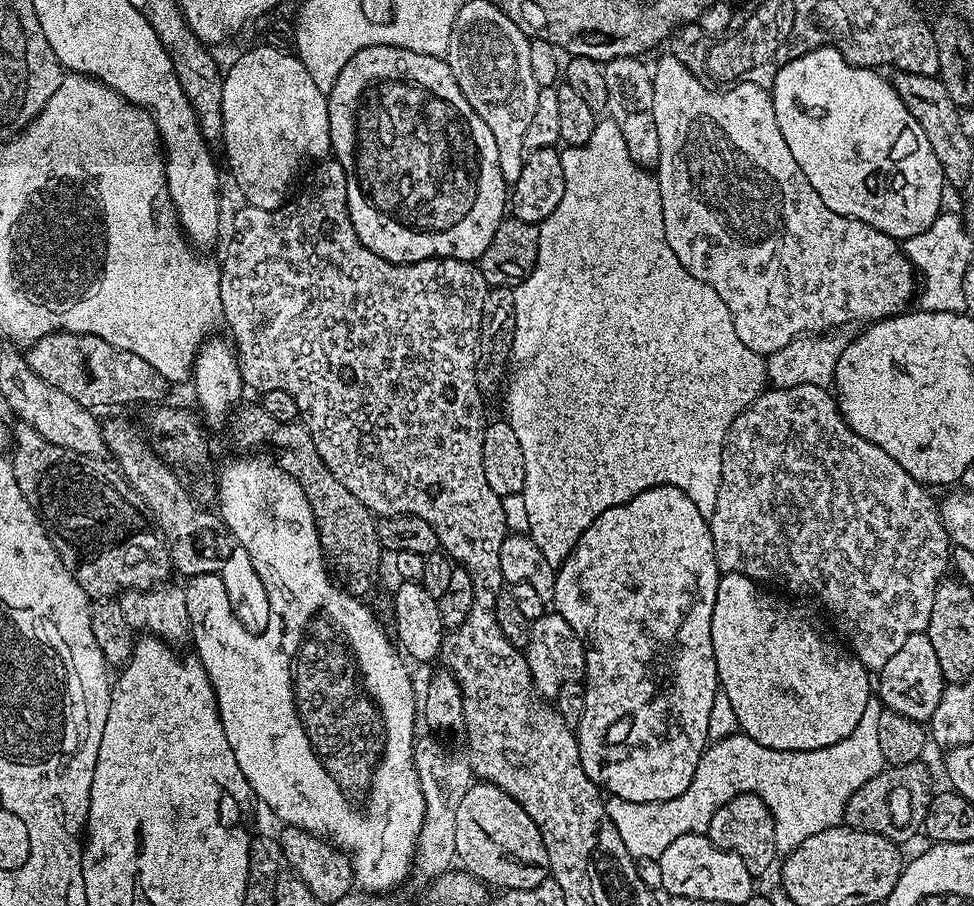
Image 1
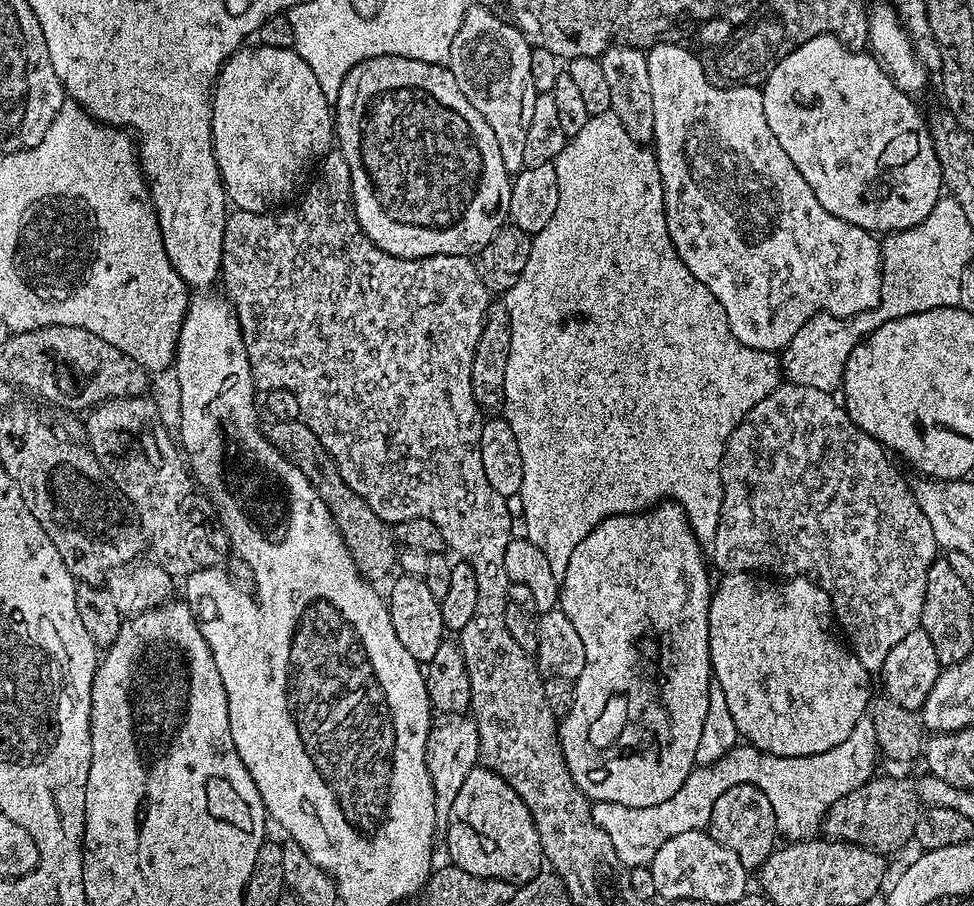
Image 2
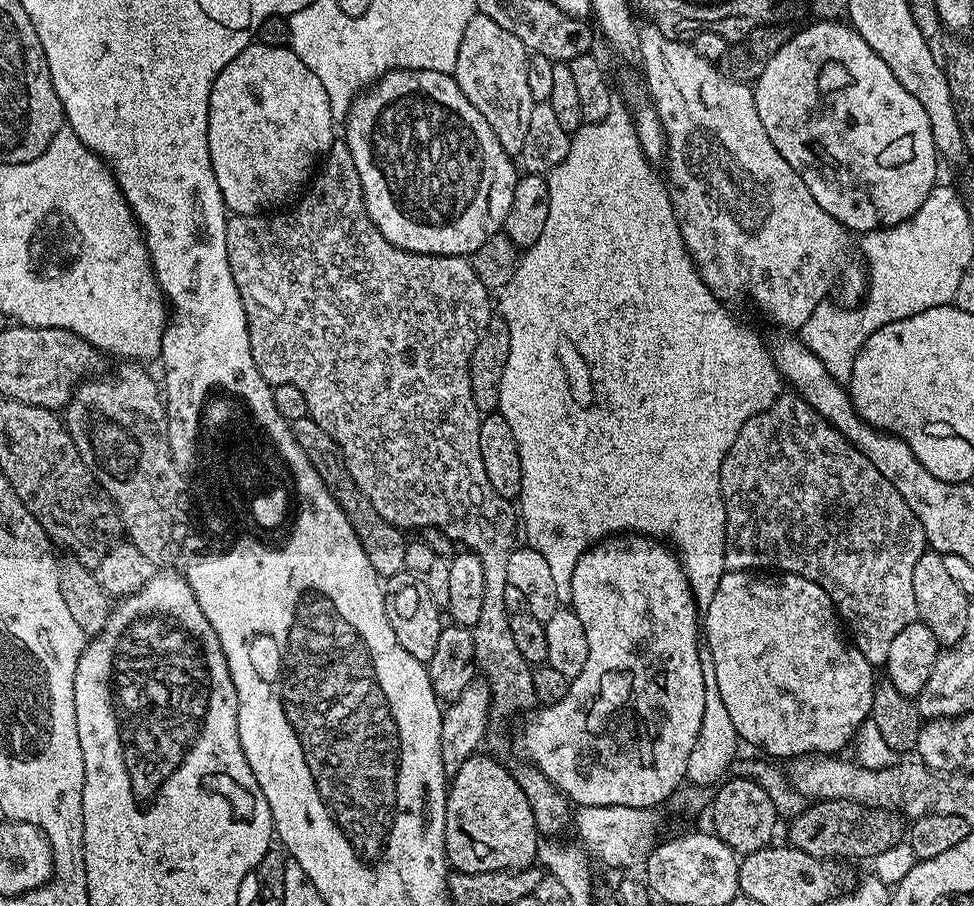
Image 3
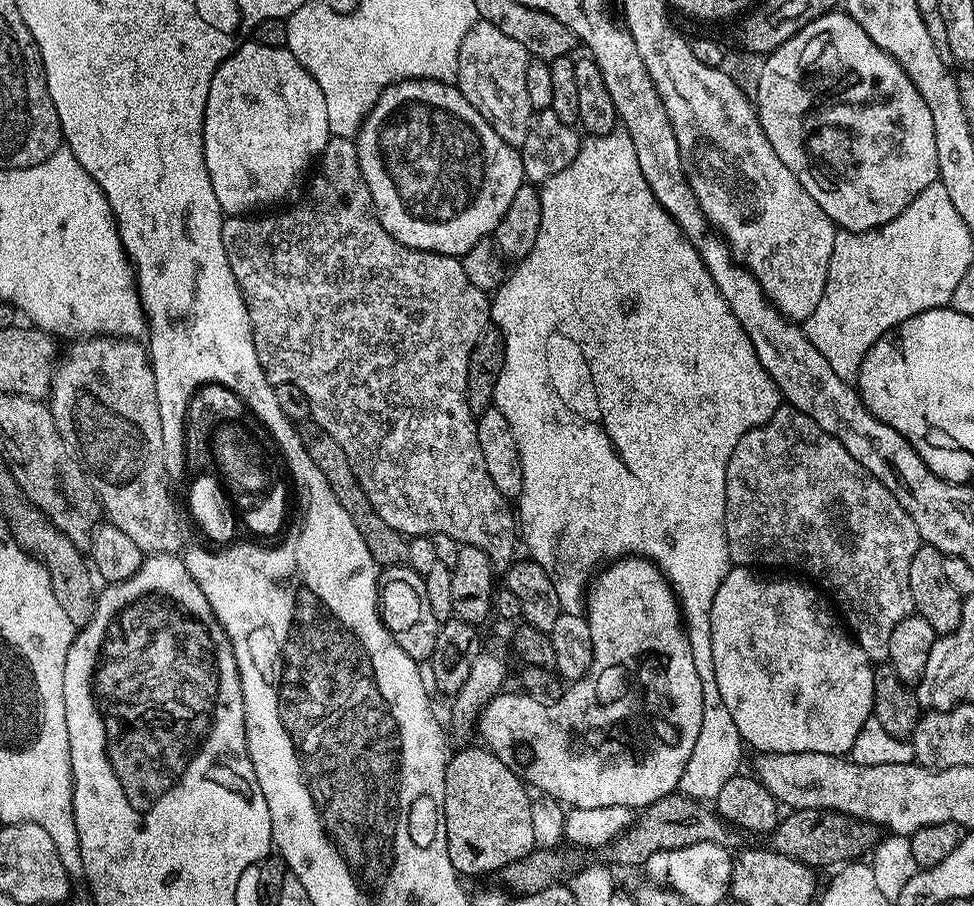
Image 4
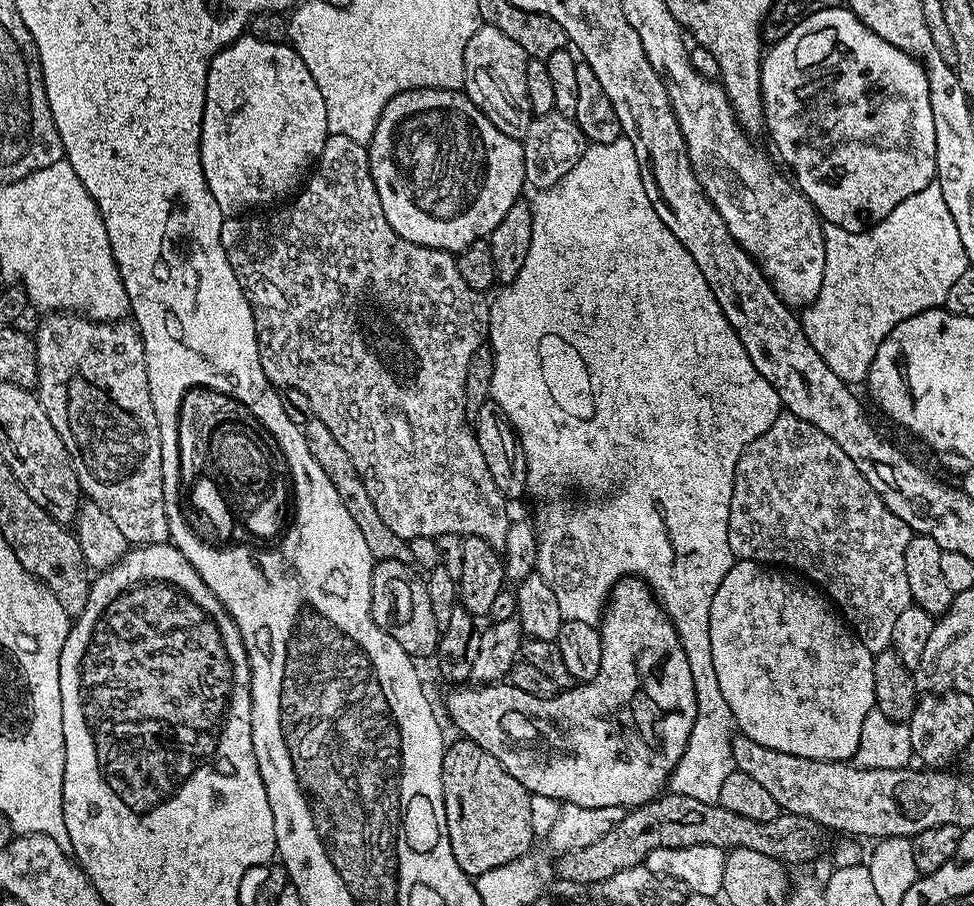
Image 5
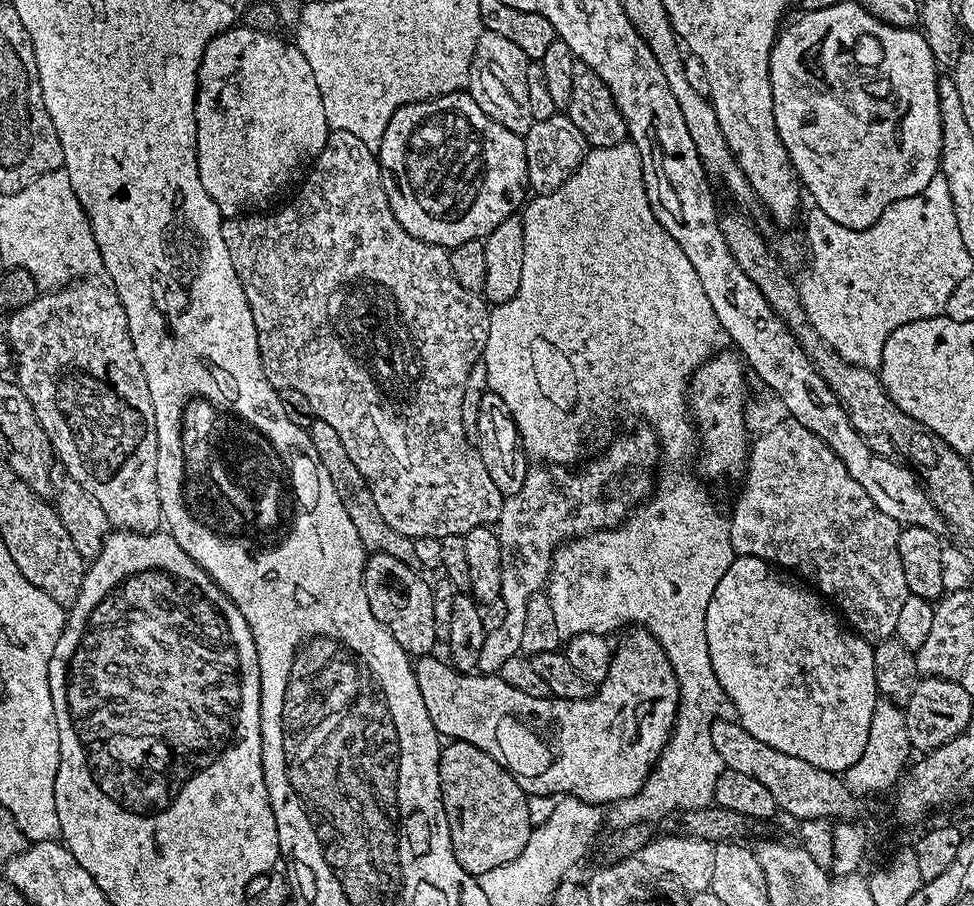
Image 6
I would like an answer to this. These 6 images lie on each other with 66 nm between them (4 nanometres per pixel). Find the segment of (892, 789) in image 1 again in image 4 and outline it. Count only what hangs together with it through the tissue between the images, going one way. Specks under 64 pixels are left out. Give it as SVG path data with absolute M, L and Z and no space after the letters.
M798 808L789 811L787 815L785 820L783 817L777 823L776 829L770 834L771 851L786 854L786 858L794 858L813 870L820 870L823 864L840 864L843 860L855 861L863 857L860 856L863 852L871 853L878 843L875 827L862 826L861 821L855 820L853 816L843 816L841 812Z

